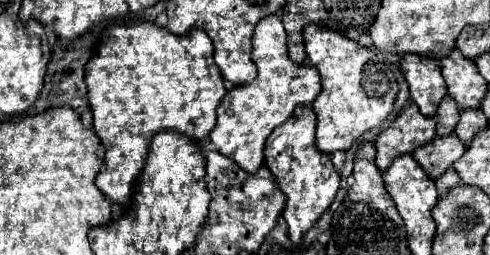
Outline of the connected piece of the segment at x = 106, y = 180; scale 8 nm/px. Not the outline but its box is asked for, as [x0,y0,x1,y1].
[86,20,226,206]

